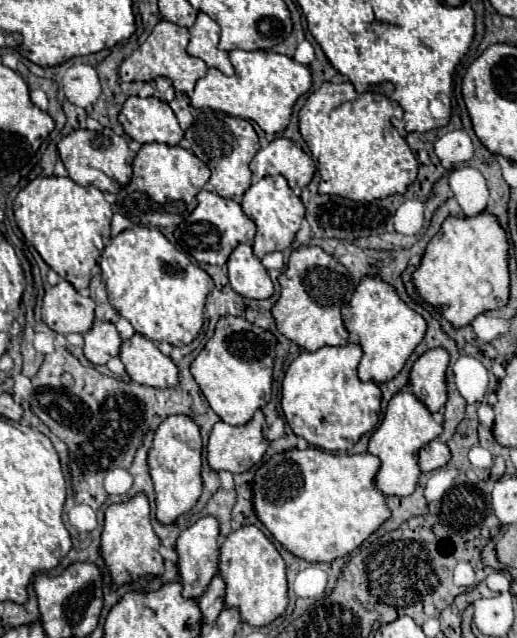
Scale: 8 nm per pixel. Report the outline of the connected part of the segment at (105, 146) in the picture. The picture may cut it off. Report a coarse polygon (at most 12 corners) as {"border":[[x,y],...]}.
{"border":[[110,128],[74,130],[58,144],[80,186],[120,192],[134,152]]}

